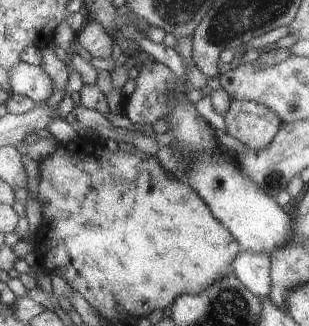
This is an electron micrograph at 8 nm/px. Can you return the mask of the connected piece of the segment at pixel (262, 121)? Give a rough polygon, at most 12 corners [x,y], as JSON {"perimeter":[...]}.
{"perimeter":[[234,100],[226,134],[262,150],[283,119],[260,102]]}

